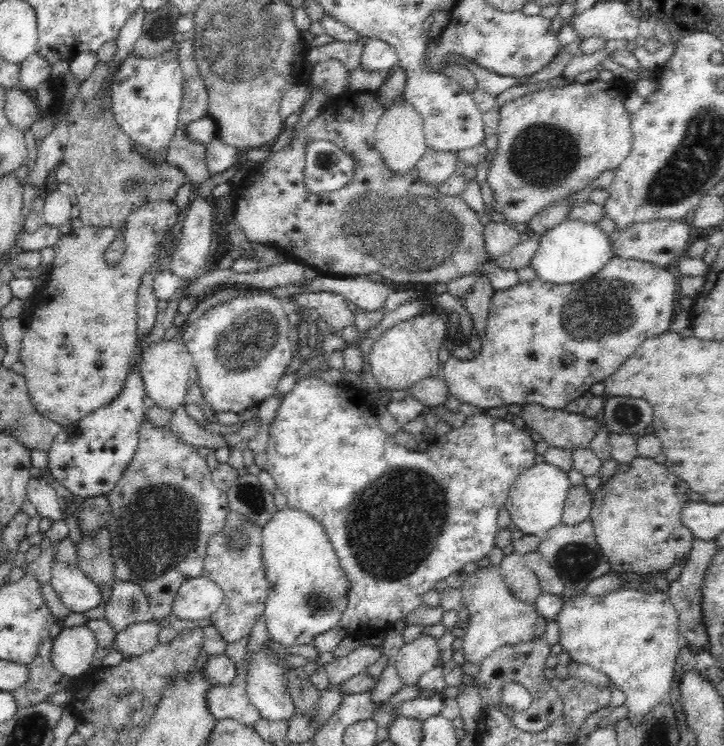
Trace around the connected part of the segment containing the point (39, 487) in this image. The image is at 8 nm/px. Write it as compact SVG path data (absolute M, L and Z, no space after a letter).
M31 477L27 486L27 499L36 505L37 513L41 517L48 517L52 520L62 520L60 501L56 491L50 487L46 477Z

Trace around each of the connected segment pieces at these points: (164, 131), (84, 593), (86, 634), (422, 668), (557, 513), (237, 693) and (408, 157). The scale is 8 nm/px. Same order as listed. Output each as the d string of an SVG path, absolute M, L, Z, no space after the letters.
M179 43L162 52L158 58L141 58L132 52L118 66L111 80L112 112L116 123L136 144L155 152L167 151L177 127L183 82Z
M52 559L50 584L66 608L72 612L86 612L102 602L102 592L79 569Z
M85 624L64 627L53 639L51 661L57 672L70 679L88 676L98 648L94 633Z
M422 633L411 642L404 643L395 657L398 675L405 685L414 685L432 668L438 659L437 639L430 634Z
M547 463L535 464L510 486L504 505L511 516L511 522L524 535L543 535L544 532L561 523L563 507L570 487L571 483L566 471Z
M244 637L236 642L228 642L224 654L234 661L236 678L228 685L213 685L206 692L206 703L210 713L216 720L231 718L240 721L246 726L252 726L260 719L260 711L252 705L247 695L245 665L246 647L249 638Z
M398 99L392 105L385 108L375 126L375 147L382 155L386 166L392 169L392 172L403 175L416 168L417 162L422 158L427 149L423 126L422 115L416 111L416 107L410 101Z

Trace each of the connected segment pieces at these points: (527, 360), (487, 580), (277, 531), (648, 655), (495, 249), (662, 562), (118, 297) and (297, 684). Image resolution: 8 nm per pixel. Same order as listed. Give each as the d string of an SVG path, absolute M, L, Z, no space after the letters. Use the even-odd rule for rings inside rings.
M612 256L606 266L594 275L583 278L578 282L570 284L554 284L542 281L542 278L536 277L529 281L521 281L520 284L514 284L506 290L491 291L489 295L490 308L486 326L488 326L487 338L481 344L481 353L478 357L471 360L461 360L453 355L449 355L448 360L442 364L442 378L446 381L449 394L460 403L467 403L478 410L485 410L488 407L509 407L512 404L526 405L538 404L546 409L564 410L572 400L576 400L590 391L593 384L604 382L611 374L636 352L636 349L646 340L668 331L670 323L674 319L674 300L676 300L676 289L678 284L676 278L669 272L667 267L661 267L650 262L642 260L625 259L619 256Z
M498 565L478 567L474 572L468 573L460 592L461 605L467 606L469 614L468 621L464 625L466 634L462 637L461 646L467 668L475 670L500 646L517 645L535 638L537 610L534 606L520 602L508 590Z
M294 507L278 509L261 533L262 561L270 590L265 600L265 623L270 641L284 646L311 644L318 634L338 626L348 604L350 582L320 522Z
M629 585L600 597L582 593L564 601L555 621L558 623L558 643L562 645L562 652L568 652L572 661L590 665L603 672L614 687L624 692L628 721L637 723L653 706L662 702L664 696L668 696L674 679L676 656L680 652L678 640L681 634L678 613L666 592L657 589L646 593L637 588L637 585Z
M490 221L484 226L484 245L490 258L498 258L512 250L522 240L521 233L508 222Z
M637 457L628 464L618 463L608 481L594 491L589 516L602 554L609 560L612 572L636 572L639 575L665 573L689 558L695 537L682 523L682 508L690 501L689 490L686 481L668 471L665 464L658 464L652 458Z
M148 202L130 212L124 228L83 226L72 234L61 236L54 246L55 257L48 270L48 282L30 297L29 310L20 315L25 324L19 360L25 364L27 390L31 402L42 416L62 427L110 405L125 388L130 356L139 336L136 332L138 286L142 274L156 262L156 244L176 226L180 210L173 202ZM118 231L124 231L124 256L116 264L106 264L104 252L116 240Z
M309 661L304 667L291 669L287 673L288 693L294 701L294 714L308 715L310 720L315 717L316 701L319 691L311 682L311 675L316 671L316 663Z

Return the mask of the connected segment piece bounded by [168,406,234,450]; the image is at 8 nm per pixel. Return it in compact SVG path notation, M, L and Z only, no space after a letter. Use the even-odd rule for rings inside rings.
M184 406L176 408L173 411L174 415L168 424L171 432L184 442L185 444L192 444L195 448L205 446L208 449L228 448L232 450L232 446L228 445L226 438L222 434L211 434L200 427L196 420L188 416Z

